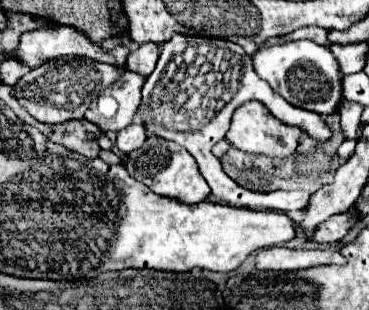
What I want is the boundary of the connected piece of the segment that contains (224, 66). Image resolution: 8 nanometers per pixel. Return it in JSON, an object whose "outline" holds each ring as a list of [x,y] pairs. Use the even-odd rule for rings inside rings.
{"outline":[[[174,35],[174,39],[172,39],[170,43],[162,43],[162,47],[160,47],[160,59],[158,59],[158,63],[156,63],[156,69],[152,71],[152,75],[148,75],[148,77],[146,77],[146,83],[144,83],[144,87],[142,87],[142,103],[140,103],[140,107],[138,107],[138,111],[136,111],[136,115],[134,115],[134,123],[142,123],[142,125],[144,125],[144,127],[146,127],[146,129],[148,129],[150,133],[154,133],[154,135],[158,135],[158,137],[164,137],[164,139],[170,139],[170,141],[176,141],[178,145],[182,145],[182,147],[184,147],[184,149],[186,149],[186,151],[188,151],[188,153],[190,153],[190,155],[192,155],[192,157],[196,159],[196,163],[198,163],[198,167],[200,167],[200,173],[202,173],[202,177],[204,177],[204,179],[206,179],[206,183],[210,185],[210,193],[212,193],[212,195],[214,195],[214,197],[216,197],[218,201],[222,201],[222,203],[230,203],[230,205],[238,205],[238,207],[266,207],[266,209],[276,209],[276,211],[284,211],[284,213],[290,213],[290,211],[304,211],[304,209],[308,207],[308,199],[310,199],[310,193],[306,193],[306,191],[304,190],[294,190],[294,191],[277,190],[277,191],[272,191],[272,193],[256,193],[256,191],[248,191],[248,189],[244,189],[244,187],[240,187],[238,183],[234,183],[234,181],[232,181],[232,179],[230,179],[230,177],[228,177],[228,175],[226,175],[226,173],[222,171],[222,167],[220,167],[220,159],[218,159],[218,157],[214,157],[214,155],[212,155],[212,151],[210,151],[210,149],[212,149],[212,147],[214,147],[214,145],[216,145],[216,143],[218,143],[220,139],[224,139],[224,135],[226,135],[226,131],[228,131],[228,127],[230,127],[230,119],[232,119],[232,115],[234,114],[234,111],[240,105],[242,105],[242,103],[245,103],[246,101],[250,101],[250,100],[256,100],[262,102],[268,108],[268,111],[270,111],[270,113],[272,113],[272,115],[274,115],[274,117],[276,117],[278,120],[280,120],[283,123],[286,123],[286,125],[294,125],[296,127],[300,127],[302,131],[306,131],[306,133],[308,133],[308,137],[312,137],[312,139],[316,139],[316,141],[328,141],[328,139],[330,139],[330,136],[332,135],[332,129],[330,129],[330,127],[328,127],[328,123],[326,123],[326,121],[322,119],[322,115],[318,115],[318,113],[314,113],[314,111],[306,111],[306,109],[298,109],[298,107],[295,107],[294,105],[290,105],[290,103],[288,103],[286,99],[283,99],[282,97],[280,97],[280,95],[276,94],[272,89],[270,89],[270,85],[268,85],[266,81],[260,79],[259,76],[256,74],[253,67],[252,57],[248,56],[240,45],[232,43],[230,41],[222,41],[222,39],[214,39],[214,41],[212,41],[212,39],[202,39],[202,37],[184,37],[184,35]],[[198,43],[210,43],[210,45],[212,45],[212,49],[210,49],[210,53],[208,53],[208,55],[200,55],[200,53],[196,51],[196,49],[198,49]],[[228,49],[230,49],[234,53],[241,54],[242,61],[244,62],[243,71],[242,71],[242,65],[232,65],[232,63],[230,63],[230,55],[228,55],[230,51],[228,51]],[[234,67],[240,67],[240,71],[242,71],[242,73],[236,73],[236,75],[232,75],[232,69],[234,69]]]}

